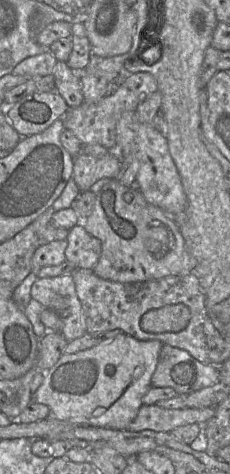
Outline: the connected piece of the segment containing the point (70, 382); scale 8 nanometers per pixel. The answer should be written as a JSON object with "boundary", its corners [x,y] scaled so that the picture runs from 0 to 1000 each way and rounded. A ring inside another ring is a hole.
{"boundary":[[[526,703],[478,722],[317,747],[270,749],[209,781],[183,812],[139,831],[139,848],[209,857],[222,878],[322,897],[552,907],[591,882],[617,840],[657,814],[709,726],[613,719]]]}

